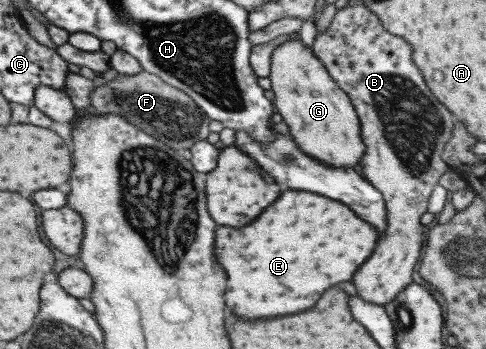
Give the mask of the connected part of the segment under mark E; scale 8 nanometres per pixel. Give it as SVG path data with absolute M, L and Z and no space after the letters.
M289 190L279 202L275 202L275 206L271 206L271 210L267 210L267 214L263 214L263 218L251 226L243 230L229 226L219 228L219 258L231 274L227 302L231 302L235 314L249 320L287 316L307 310L315 306L327 288L351 280L353 272L357 272L357 268L371 256L375 242L375 226L361 220L349 206L319 194Z

